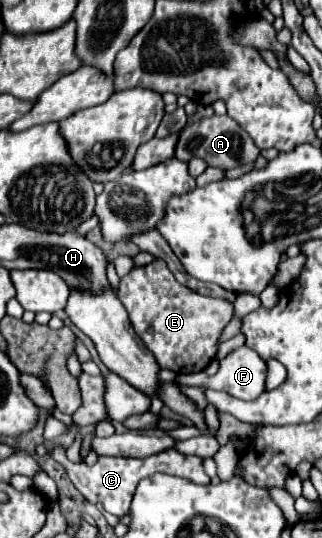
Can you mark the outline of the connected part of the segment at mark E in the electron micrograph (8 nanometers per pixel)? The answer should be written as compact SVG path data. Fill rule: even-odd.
M153 260L147 266L133 268L119 282L117 298L129 312L129 320L153 352L161 368L177 374L201 372L217 354L217 344L223 328L233 318L233 304L221 298L201 296L191 288L179 284L163 260Z

